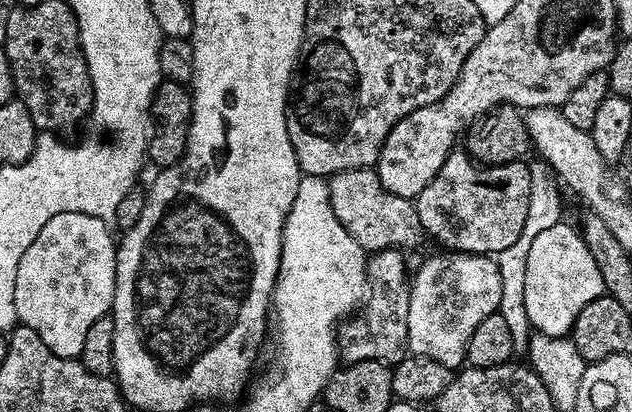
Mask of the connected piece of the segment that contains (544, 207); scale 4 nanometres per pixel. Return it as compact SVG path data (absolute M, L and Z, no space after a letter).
M534 165L532 171L531 205L527 207L527 224L523 224L523 232L519 236L519 240L515 240L515 244L511 244L511 248L507 248L503 253L496 255L495 258L499 274L503 280L503 296L499 296L501 304L499 312L503 316L503 320L507 320L507 328L511 332L511 340L513 341L513 352L517 356L526 353L531 335L527 303L525 297L523 297L527 281L527 252L531 249L535 236L539 236L539 232L551 228L551 224L560 222L563 218L563 214L561 214L561 194L557 191L558 183L554 181L550 171L544 165Z

